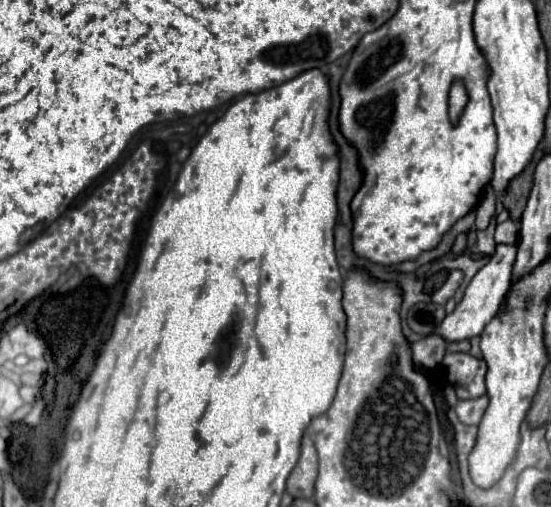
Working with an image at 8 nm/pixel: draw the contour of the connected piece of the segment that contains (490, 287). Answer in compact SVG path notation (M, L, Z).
M497 245L497 253L491 257L491 261L483 269L479 269L479 273L471 279L461 303L455 307L453 313L449 313L443 319L443 323L437 329L437 333L447 343L477 337L485 329L485 325L497 315L497 311L499 311L499 307L501 307L509 287L511 287L511 269L515 263L515 253L517 253L515 245Z

